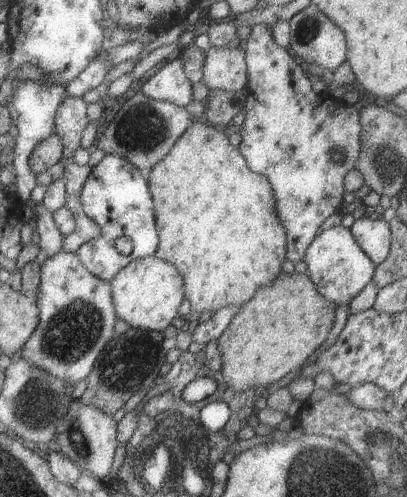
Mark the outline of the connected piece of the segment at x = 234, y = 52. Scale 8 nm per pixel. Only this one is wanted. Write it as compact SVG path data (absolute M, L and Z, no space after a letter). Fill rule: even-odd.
M240 43L224 48L213 46L207 56L205 81L211 89L228 92L248 89L251 72L245 45Z

